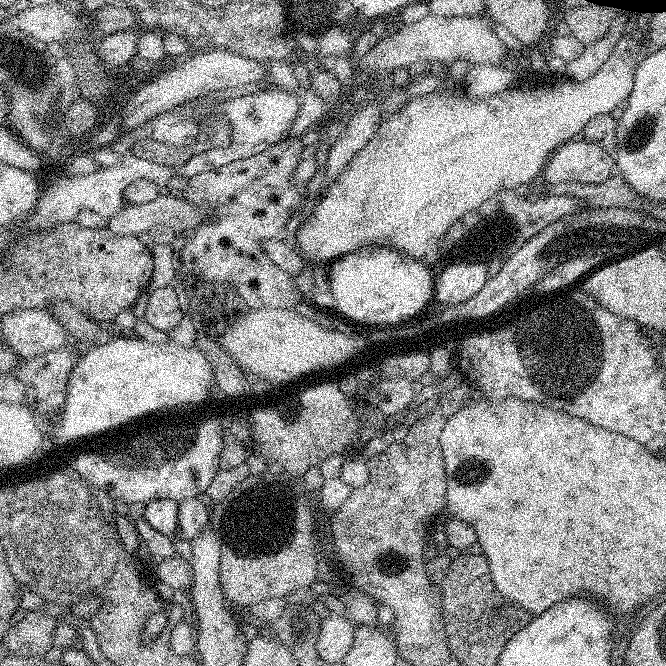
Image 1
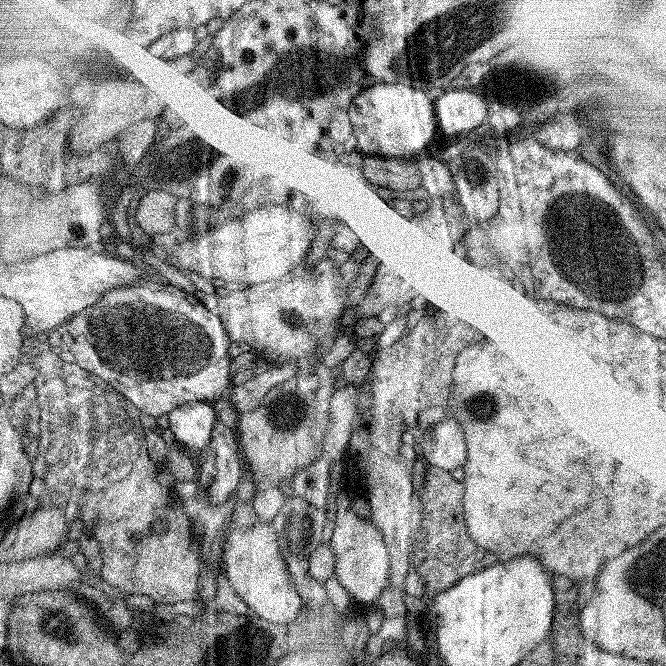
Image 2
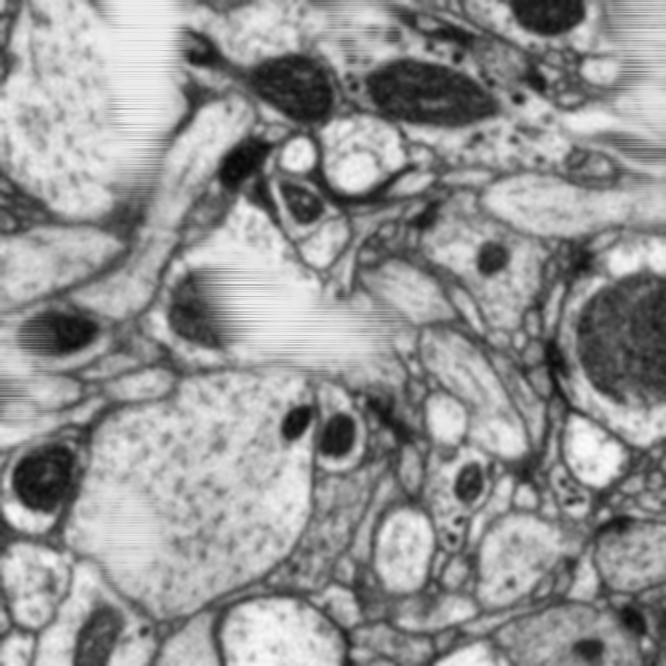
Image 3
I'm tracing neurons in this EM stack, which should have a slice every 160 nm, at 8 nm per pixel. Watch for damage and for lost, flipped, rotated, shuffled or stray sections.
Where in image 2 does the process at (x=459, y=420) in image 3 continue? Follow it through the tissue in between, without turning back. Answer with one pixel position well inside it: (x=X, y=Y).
(x=343, y=419)

